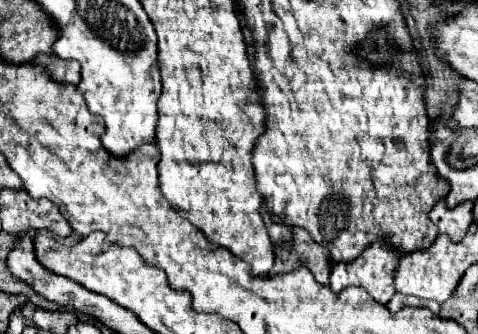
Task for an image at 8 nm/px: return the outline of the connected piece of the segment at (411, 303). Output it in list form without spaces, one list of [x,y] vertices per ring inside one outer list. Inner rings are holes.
[[[395,293],[393,297],[391,297],[391,301],[387,303],[387,307],[391,309],[391,311],[401,311],[403,307],[421,307],[421,299],[415,299],[415,297],[405,297],[405,295],[399,295],[399,293]]]

